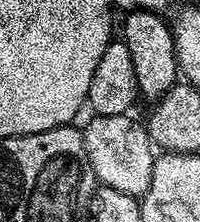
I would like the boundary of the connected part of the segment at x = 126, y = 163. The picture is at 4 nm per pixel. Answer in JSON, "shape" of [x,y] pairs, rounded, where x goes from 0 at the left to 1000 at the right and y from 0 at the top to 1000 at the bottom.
{"shape":[[[650,514],[460,523],[460,541],[410,577],[410,617],[440,725],[460,743],[460,770],[490,820],[530,847],[700,892],[745,856],[755,770],[770,761],[785,707],[730,568],[700,541],[685,550],[660,527]]]}

